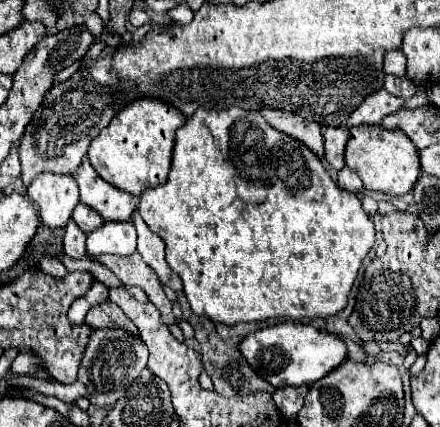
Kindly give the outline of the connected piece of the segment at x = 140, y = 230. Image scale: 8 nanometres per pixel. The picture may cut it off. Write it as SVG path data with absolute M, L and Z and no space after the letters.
M139 211L133 213L131 221L133 221L133 225L137 229L137 235L139 235L137 251L141 253L143 261L159 275L159 281L163 285L169 285L173 291L181 291L181 279L179 279L179 275L165 261L165 243L161 241L161 237L155 235L145 225L145 221L139 217Z

